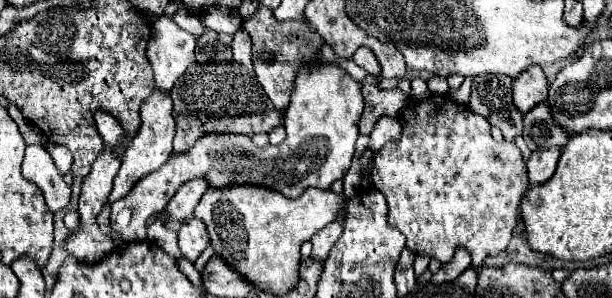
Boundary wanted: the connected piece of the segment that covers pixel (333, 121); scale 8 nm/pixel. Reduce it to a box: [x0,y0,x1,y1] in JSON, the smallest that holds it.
[111,63,363,243]

